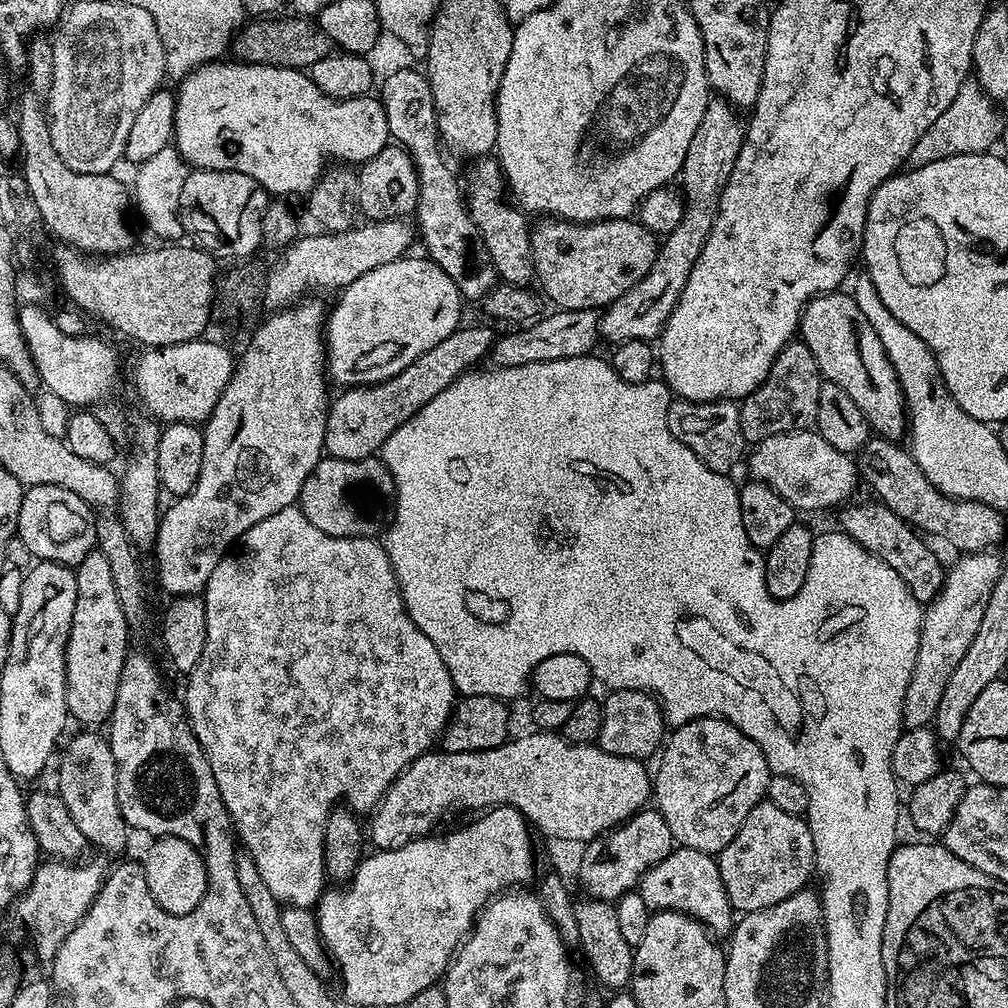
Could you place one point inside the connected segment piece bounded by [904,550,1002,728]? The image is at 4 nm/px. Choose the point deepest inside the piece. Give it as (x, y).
(948, 624)

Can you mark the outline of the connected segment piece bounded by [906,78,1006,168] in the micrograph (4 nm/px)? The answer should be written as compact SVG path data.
M969 78L958 86L958 95L950 106L946 106L946 114L938 118L926 130L918 142L914 142L914 150L910 150L906 161L908 168L921 168L930 166L935 160L945 160L951 156L965 156L966 154L988 154L993 151L992 147L1000 144L1000 135L1006 127L1004 116L996 108L991 96L984 91L983 86L974 78Z

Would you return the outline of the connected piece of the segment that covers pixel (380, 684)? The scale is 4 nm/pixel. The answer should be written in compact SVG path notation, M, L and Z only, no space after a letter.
M296 506L278 510L278 514L270 514L270 518L262 518L262 522L250 526L250 530L240 537L234 551L223 556L218 566L214 566L214 574L210 574L206 582L202 599L206 614L205 645L197 665L192 672L187 673L188 685L182 695L188 723L210 762L210 770L214 770L214 782L218 782L218 794L222 794L222 802L232 820L235 839L254 860L258 874L262 874L266 886L270 886L270 894L274 894L281 905L312 908L326 891L326 818L341 801L357 814L371 813L388 787L406 770L406 766L410 766L410 762L414 762L424 752L433 751L434 745L448 727L448 719L452 717L458 699L450 670L446 670L446 662L442 662L438 646L434 646L434 642L430 642L430 638L426 638L418 626L414 626L410 614L404 608L404 599L383 543L367 536L322 534L322 530L307 520Z

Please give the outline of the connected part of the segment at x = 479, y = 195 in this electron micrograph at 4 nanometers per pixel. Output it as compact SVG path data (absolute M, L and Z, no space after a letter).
M480 158L473 164L476 165L468 172L468 184L466 180L466 203L479 243L484 243L484 248L488 251L487 259L503 283L527 285L528 279L531 281L534 276L529 217L515 203L506 199L506 181L499 160Z

